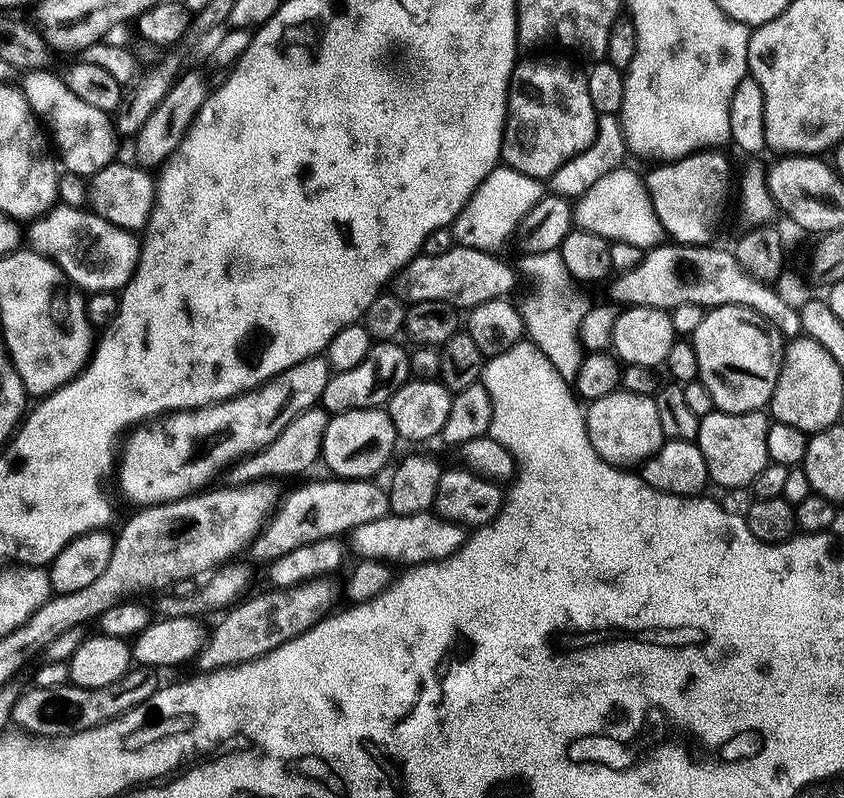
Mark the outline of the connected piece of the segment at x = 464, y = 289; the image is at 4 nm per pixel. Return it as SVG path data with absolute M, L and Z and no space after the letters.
M453 246L444 252L417 254L394 276L395 295L405 302L446 302L467 310L486 300L499 300L509 295L516 283L514 268L496 254L483 248Z

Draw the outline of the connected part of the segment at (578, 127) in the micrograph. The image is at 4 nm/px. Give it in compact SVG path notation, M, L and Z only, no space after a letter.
M521 59L508 82L500 160L535 180L551 178L568 159L592 145L598 114L586 91L586 75L560 60Z

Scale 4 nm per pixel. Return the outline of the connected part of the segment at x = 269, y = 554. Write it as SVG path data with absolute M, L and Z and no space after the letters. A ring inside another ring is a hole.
M327 478L316 480L296 488L288 497L277 503L260 533L250 545L250 552L263 562L271 562L282 554L290 554L303 544L313 544L316 540L331 540L342 536L353 528L376 522L378 518L389 515L388 493L385 485L375 484L375 479L342 480Z

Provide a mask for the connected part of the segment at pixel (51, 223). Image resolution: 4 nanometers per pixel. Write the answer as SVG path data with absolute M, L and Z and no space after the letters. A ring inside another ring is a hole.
M54 206L45 215L37 216L31 221L29 230L26 232L26 240L30 243L31 251L41 252L43 256L56 263L64 271L64 275L85 293L93 292L116 292L123 289L128 279L134 274L136 263L140 257L140 245L137 237L127 228L114 226L106 218L96 215L91 210L84 208L70 208L67 206Z

